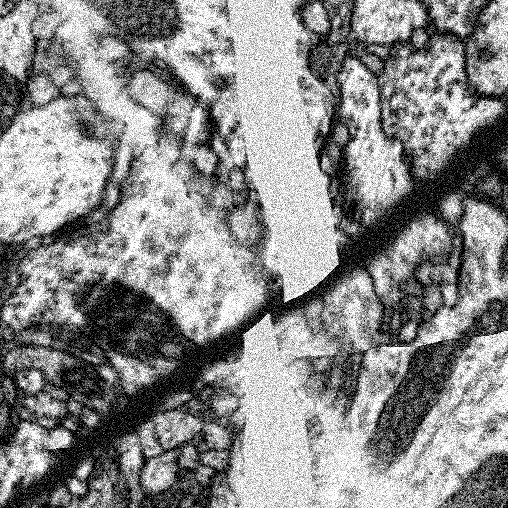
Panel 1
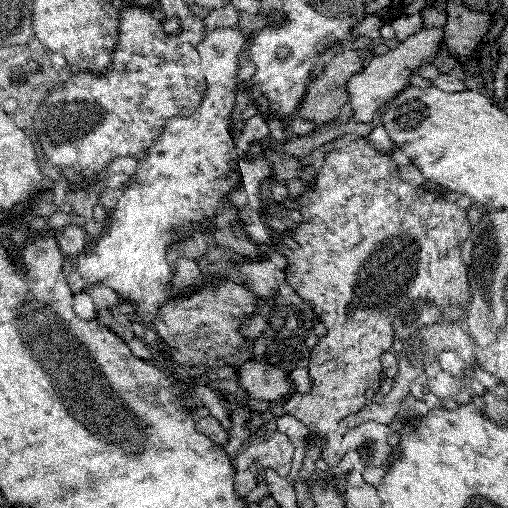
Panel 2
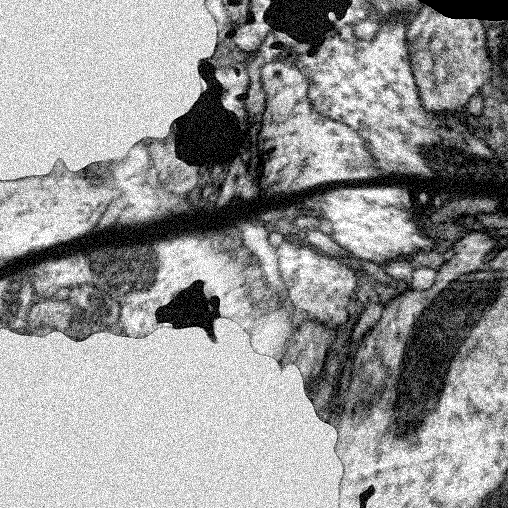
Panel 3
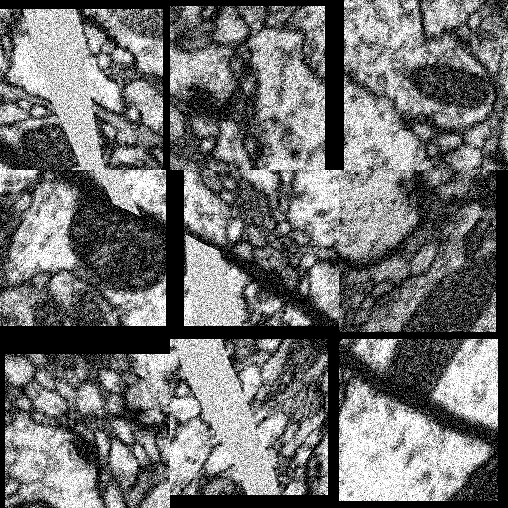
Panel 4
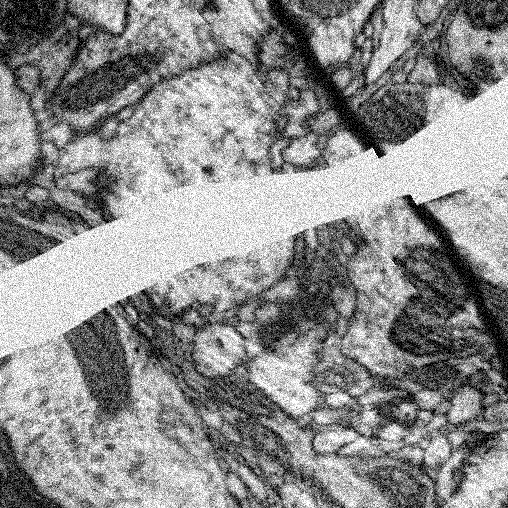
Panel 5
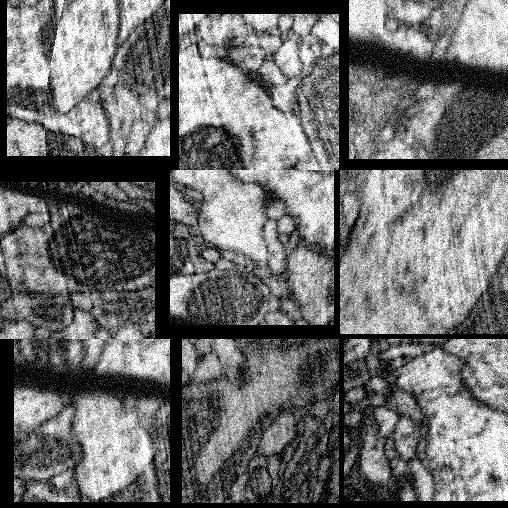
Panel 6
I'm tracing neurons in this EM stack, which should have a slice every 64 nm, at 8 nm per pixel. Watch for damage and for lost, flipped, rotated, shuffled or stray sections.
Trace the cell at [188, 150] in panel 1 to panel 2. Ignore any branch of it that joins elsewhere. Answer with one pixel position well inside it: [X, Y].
[301, 127]

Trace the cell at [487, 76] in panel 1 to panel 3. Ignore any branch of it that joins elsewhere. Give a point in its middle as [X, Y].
[451, 32]

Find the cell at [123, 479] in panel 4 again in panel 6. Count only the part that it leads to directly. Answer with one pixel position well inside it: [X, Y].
[286, 57]

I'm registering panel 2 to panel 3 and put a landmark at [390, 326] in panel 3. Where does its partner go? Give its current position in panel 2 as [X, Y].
[121, 357]

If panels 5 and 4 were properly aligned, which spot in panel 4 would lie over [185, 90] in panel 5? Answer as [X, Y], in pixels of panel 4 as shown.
[362, 116]

